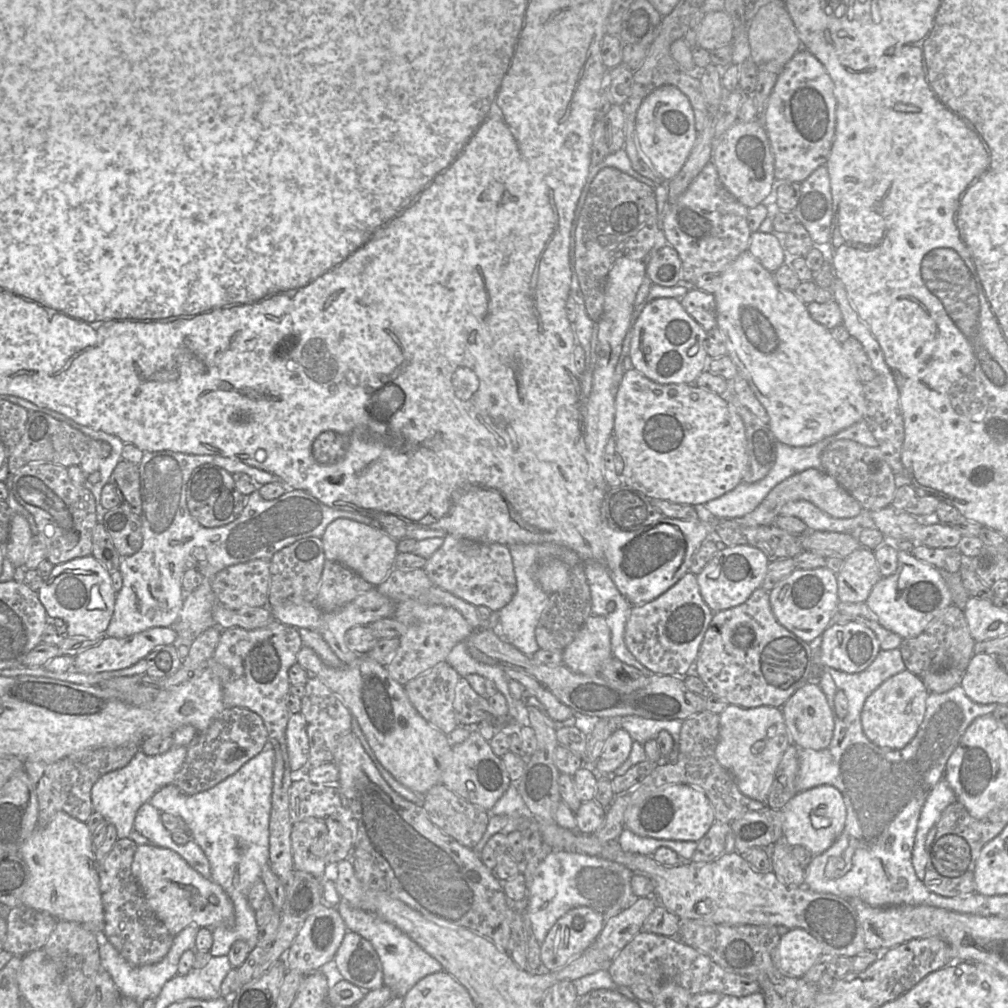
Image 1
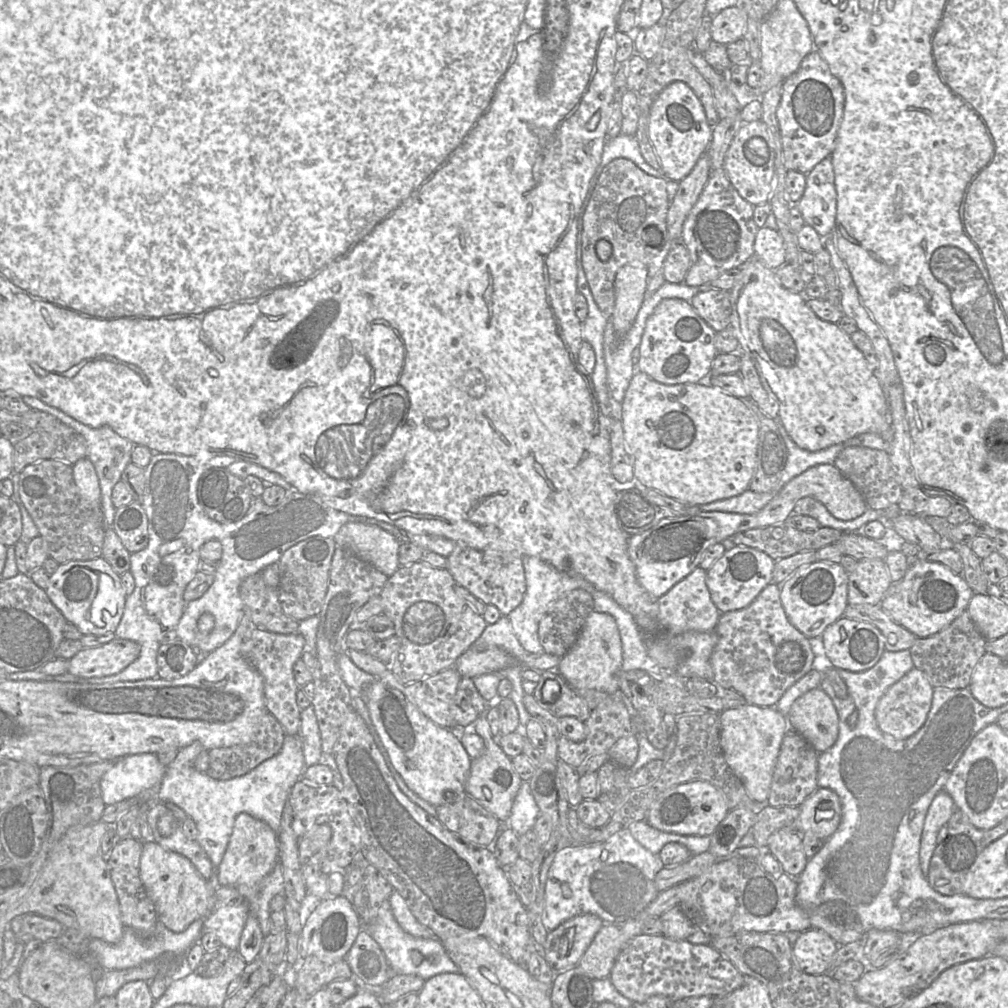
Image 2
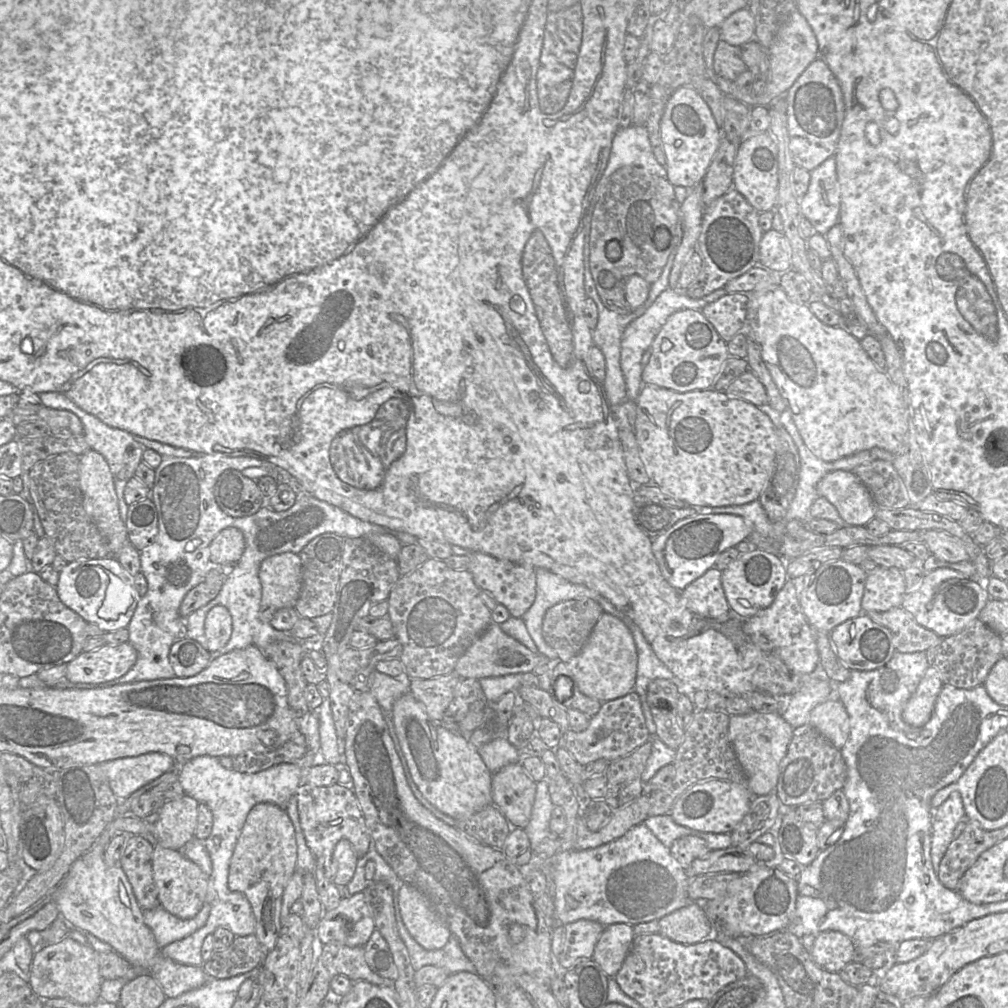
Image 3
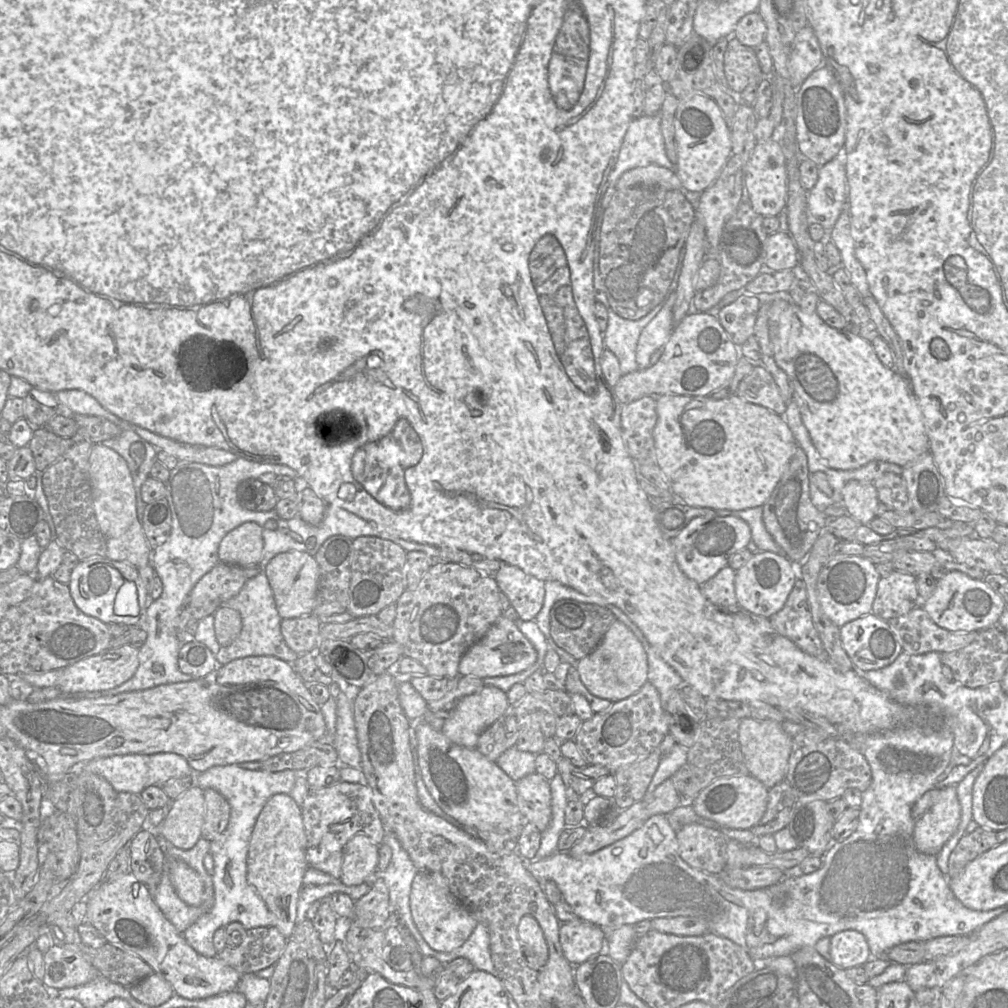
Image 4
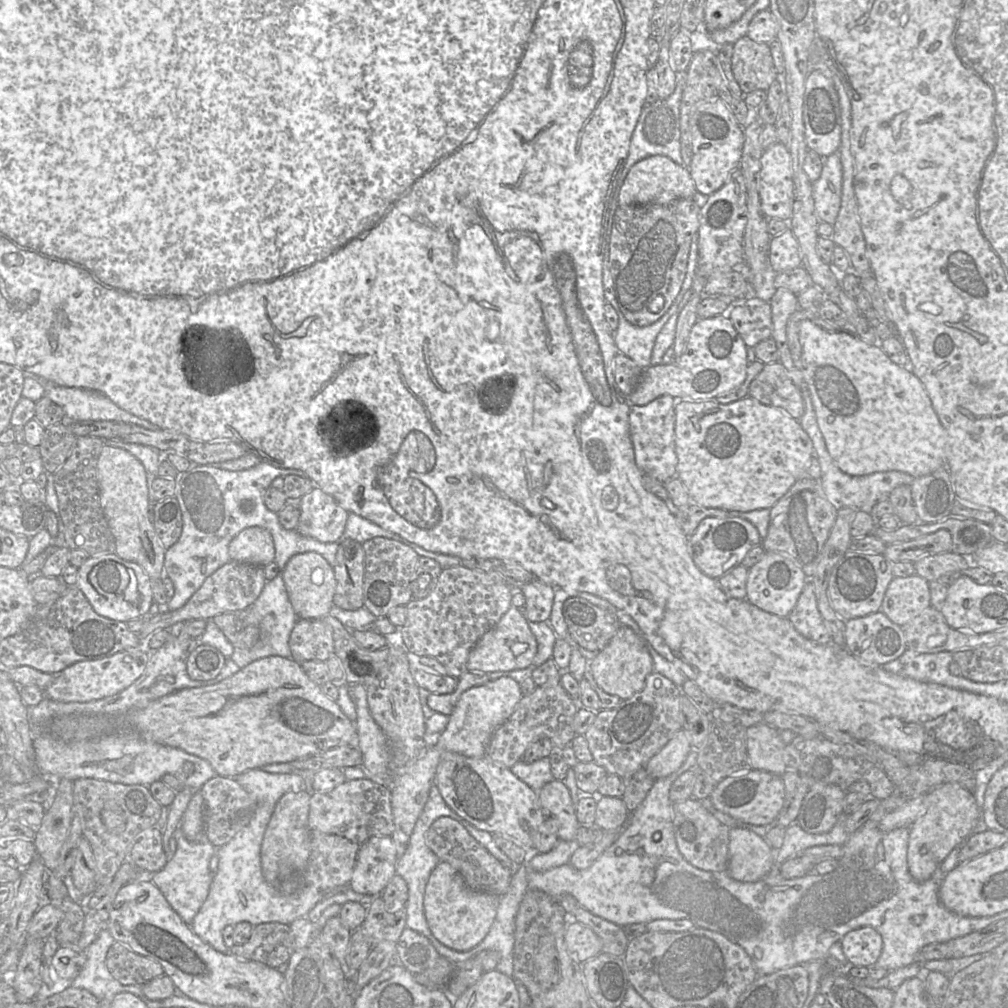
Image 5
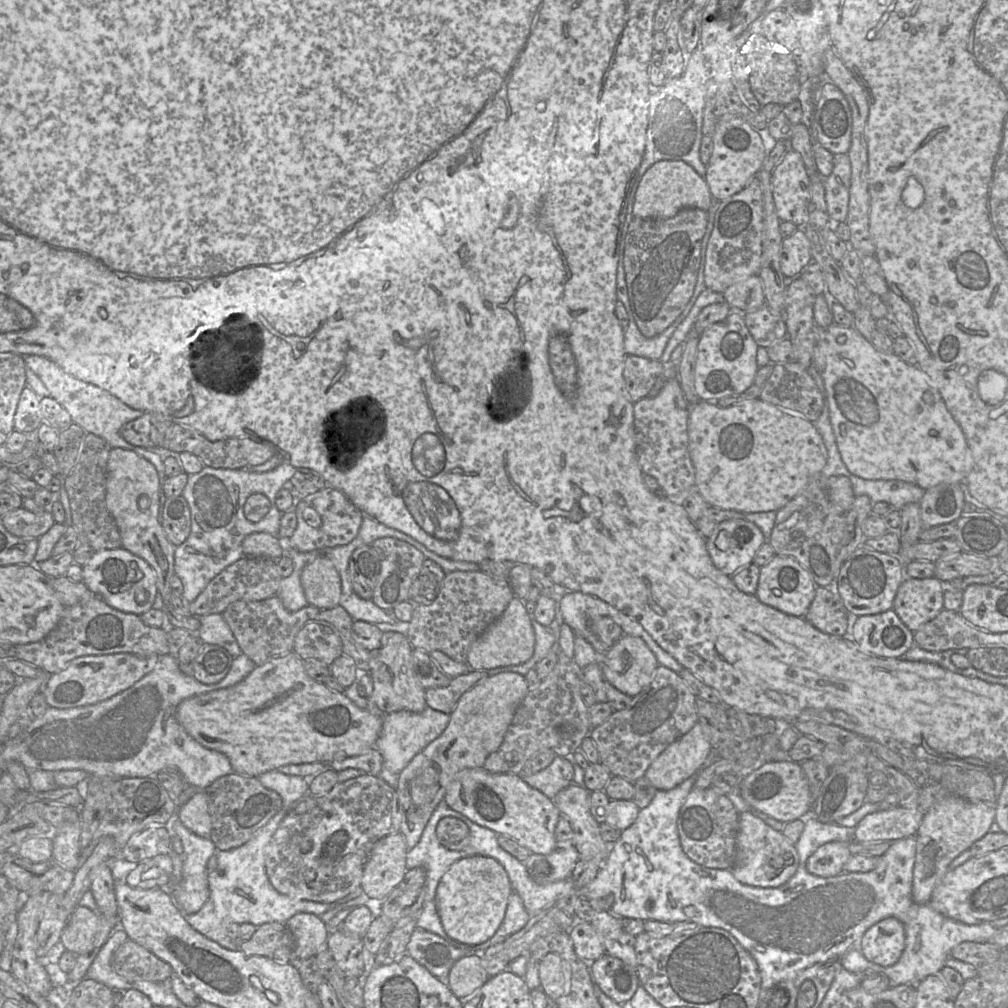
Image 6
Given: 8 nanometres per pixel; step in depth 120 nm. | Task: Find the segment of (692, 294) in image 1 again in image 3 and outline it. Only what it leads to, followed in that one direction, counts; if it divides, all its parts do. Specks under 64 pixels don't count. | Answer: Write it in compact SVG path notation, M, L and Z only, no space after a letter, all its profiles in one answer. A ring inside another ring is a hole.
M732 292L706 305L701 312L727 343L745 328L748 302L746 293Z

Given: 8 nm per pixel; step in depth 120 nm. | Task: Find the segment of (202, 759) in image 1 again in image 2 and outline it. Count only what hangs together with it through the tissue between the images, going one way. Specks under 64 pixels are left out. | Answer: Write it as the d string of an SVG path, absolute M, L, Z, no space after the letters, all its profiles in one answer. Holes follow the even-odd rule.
M267 712L256 737L250 743L208 750L209 768L205 773L216 780L243 776L278 754L285 737L281 724Z

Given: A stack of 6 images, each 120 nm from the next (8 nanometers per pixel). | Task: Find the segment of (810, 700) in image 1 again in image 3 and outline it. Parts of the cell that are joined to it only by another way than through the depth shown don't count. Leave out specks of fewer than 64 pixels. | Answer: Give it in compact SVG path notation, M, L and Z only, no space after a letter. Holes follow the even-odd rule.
M831 698L817 705L810 713L809 724L838 749L849 738L849 715L842 702L837 699Z

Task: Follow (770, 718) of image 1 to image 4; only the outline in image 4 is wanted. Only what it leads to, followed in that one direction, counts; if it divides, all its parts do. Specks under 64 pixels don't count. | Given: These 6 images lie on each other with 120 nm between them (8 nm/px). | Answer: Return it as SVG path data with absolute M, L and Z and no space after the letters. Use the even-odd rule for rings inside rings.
M743 718L739 720L739 742L749 775L768 789L784 780L792 749L792 740L779 722Z

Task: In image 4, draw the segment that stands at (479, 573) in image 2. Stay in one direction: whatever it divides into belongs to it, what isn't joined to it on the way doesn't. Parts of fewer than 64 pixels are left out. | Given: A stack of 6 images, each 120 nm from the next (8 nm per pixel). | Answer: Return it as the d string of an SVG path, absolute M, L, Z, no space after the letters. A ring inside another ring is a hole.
M502 563L493 578L516 610L519 619L534 620L543 605L545 581L508 563Z

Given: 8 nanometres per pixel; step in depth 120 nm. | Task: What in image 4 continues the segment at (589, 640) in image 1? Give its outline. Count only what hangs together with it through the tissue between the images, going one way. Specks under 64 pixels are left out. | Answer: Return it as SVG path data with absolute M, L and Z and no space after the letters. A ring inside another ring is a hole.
M618 619L611 623L599 645L572 666L576 667L582 683L591 694L611 702L635 694L648 681L646 652L632 631Z

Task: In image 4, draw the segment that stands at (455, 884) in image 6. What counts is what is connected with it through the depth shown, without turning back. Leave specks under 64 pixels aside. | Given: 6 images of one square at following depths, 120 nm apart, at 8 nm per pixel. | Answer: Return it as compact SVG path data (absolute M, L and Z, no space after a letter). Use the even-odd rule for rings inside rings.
M419 871L411 884L409 901L416 928L425 942L438 952L450 952L463 945L479 923L451 892L447 879L438 872Z

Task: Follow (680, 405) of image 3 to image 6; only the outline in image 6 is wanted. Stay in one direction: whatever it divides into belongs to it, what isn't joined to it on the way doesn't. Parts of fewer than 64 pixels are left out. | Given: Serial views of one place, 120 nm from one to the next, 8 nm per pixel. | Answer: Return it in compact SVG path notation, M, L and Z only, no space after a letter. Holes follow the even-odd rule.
M760 399L744 401L738 405L728 408L721 408L715 402L699 401L690 405L690 415L688 421L689 453L695 468L696 491L701 494L705 501L715 508L734 510L742 513L755 512L777 512L790 502L818 473L824 469L828 452L824 441L815 427L814 423L808 421L802 414L786 411Z

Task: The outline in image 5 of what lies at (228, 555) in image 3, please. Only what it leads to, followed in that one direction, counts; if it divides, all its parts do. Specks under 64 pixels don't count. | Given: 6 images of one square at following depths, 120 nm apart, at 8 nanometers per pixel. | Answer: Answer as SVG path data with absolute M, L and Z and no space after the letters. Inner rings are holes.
M252 526L242 530L229 544L231 561L265 566L274 561L272 535L264 528Z

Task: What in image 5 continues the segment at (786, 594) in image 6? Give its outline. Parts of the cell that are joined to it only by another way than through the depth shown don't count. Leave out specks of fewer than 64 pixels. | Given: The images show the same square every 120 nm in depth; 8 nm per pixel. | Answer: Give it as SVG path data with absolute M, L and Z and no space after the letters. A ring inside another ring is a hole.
M766 551L763 557L748 569L746 600L765 612L787 617L807 581L805 573L793 560L780 553Z

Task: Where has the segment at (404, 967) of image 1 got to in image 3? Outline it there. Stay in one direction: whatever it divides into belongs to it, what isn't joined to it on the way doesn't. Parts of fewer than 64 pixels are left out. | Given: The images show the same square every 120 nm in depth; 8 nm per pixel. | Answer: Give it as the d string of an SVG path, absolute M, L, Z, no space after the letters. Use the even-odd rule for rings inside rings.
M395 910L395 916L399 936L408 950L410 961L415 971L423 966L433 965L444 968L449 973L461 971L477 973L476 966L465 955L456 937L451 937L441 949L426 950L408 933L402 922L400 910Z

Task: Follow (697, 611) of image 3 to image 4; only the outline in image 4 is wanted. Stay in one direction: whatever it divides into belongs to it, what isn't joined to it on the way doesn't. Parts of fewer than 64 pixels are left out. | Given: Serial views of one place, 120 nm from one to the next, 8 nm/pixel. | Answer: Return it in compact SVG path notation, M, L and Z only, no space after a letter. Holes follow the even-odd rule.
M728 565L714 577L700 585L704 597L717 607L737 607L734 588L736 571Z

